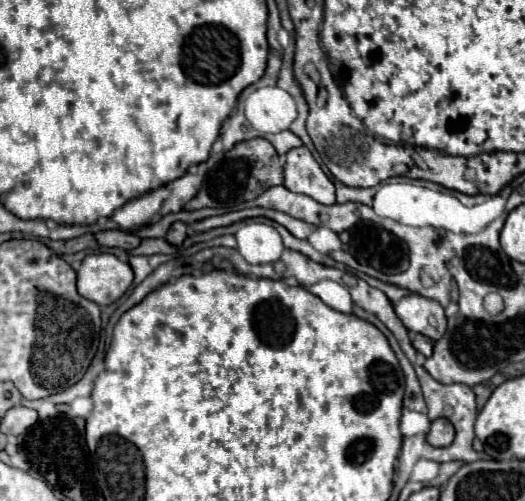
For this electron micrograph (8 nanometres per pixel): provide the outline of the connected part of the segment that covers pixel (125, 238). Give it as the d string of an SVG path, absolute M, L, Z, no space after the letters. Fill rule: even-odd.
M101 231L101 233L95 233L95 239L103 247L119 247L125 251L131 251L141 243L139 237L127 231Z

